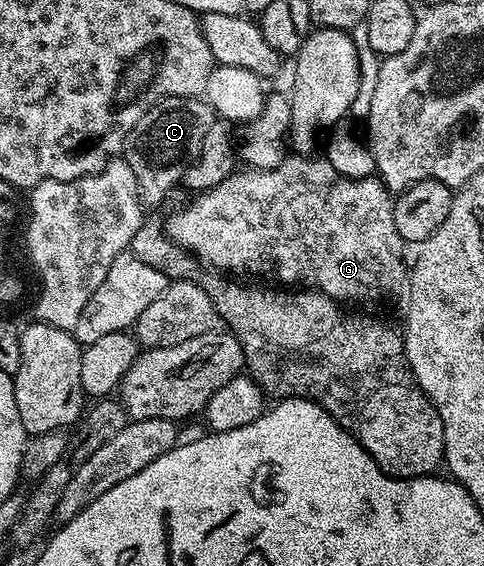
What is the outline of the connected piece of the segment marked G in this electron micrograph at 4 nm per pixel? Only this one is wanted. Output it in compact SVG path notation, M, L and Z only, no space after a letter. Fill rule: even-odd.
M296 153L290 154L285 160L280 163L275 169L271 169L270 171L255 171L252 169L237 169L234 170L232 175L227 177L227 181L223 181L219 185L215 185L215 189L211 189L210 191L202 191L196 197L190 198L193 199L189 204L186 205L182 211L177 211L173 216L169 219L169 227L167 223L167 234L170 239L173 239L178 243L180 247L183 249L187 249L190 251L194 257L198 259L200 263L204 263L206 267L212 267L214 271L220 271L222 273L228 273L233 277L249 277L245 275L262 275L265 279L274 279L274 284L277 285L296 285L301 289L316 289L322 291L327 297L331 297L335 302L340 303L342 305L353 305L349 303L373 303L376 299L381 299L384 295L389 295L393 290L397 287L397 282L402 282L403 276L407 271L407 259L405 263L405 250L407 250L407 244L405 240L399 237L399 229L395 229L395 213L393 212L393 200L394 196L386 189L385 184L381 182L380 179L376 177L370 177L367 179L348 179L347 177L343 177L339 174L334 167L332 167L329 163L328 158L321 157L321 159L317 159L318 157L306 157L303 155L299 155Z

